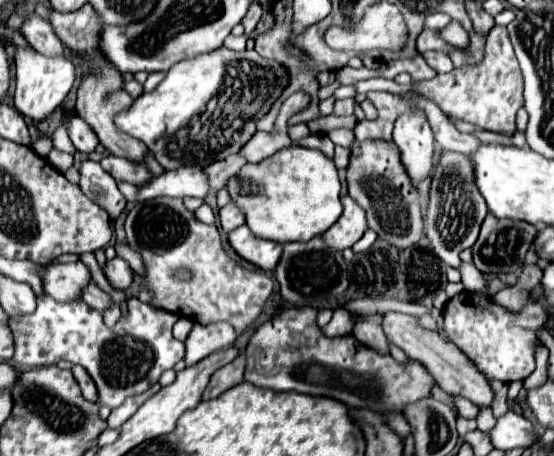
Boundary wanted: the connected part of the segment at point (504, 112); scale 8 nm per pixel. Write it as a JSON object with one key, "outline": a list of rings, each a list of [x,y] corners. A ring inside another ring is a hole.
{"outline":[[[496,25],[488,33],[484,45],[484,59],[478,65],[458,67],[450,73],[436,75],[430,81],[418,81],[414,83],[414,91],[432,99],[448,117],[468,121],[486,131],[514,133],[516,111],[524,105],[524,79],[512,51],[512,43],[506,35],[506,27]]]}

